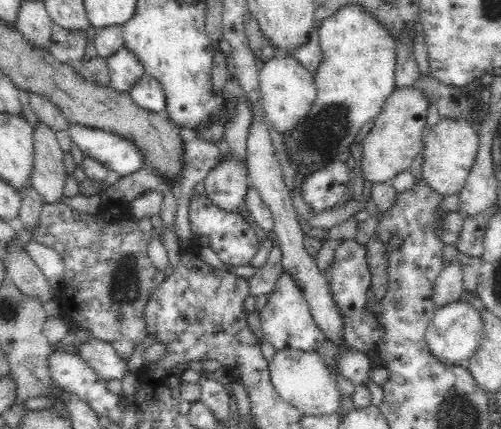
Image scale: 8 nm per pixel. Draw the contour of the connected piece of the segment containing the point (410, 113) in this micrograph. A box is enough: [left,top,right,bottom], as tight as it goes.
[362,86,428,183]

